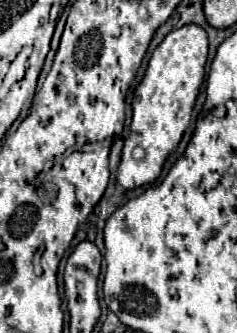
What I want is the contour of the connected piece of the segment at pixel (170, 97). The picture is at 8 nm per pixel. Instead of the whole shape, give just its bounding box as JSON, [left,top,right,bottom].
[117,24,209,188]

